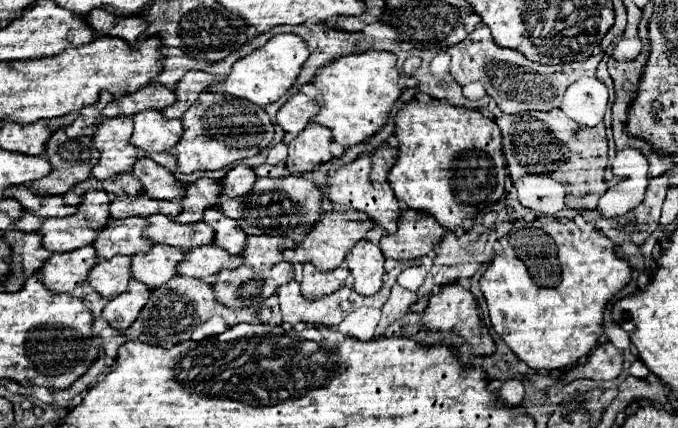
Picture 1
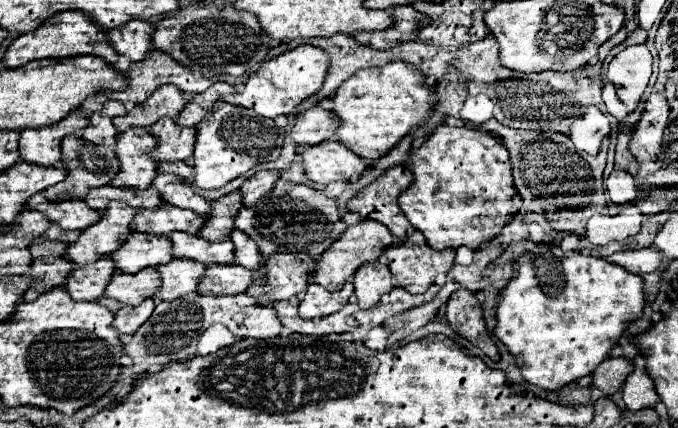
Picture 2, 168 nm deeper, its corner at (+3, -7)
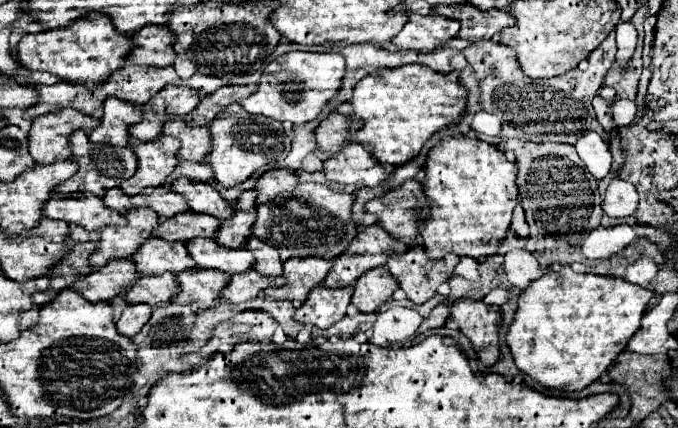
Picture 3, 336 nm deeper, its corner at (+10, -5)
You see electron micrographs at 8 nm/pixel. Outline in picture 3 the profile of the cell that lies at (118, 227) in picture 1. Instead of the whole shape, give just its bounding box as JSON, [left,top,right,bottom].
[130,238,196,274]

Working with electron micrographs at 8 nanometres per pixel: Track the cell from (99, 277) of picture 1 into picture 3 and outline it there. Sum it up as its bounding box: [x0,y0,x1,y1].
[124,274,178,306]

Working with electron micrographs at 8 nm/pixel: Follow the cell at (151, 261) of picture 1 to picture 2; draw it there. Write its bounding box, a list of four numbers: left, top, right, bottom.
[153,258,205,302]

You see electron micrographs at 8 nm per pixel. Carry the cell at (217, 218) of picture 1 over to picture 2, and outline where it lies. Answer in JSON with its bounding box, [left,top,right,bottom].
[231,230,265,270]

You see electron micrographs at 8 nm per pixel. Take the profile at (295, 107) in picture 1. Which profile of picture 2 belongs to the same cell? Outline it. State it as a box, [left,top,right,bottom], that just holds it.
[291,106,341,146]

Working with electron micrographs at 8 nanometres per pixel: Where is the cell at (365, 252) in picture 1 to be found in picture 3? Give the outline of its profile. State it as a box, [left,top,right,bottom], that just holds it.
[352,266,398,312]

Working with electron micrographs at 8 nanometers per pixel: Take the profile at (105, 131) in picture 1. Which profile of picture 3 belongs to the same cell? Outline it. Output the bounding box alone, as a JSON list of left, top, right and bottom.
[120,136,178,194]

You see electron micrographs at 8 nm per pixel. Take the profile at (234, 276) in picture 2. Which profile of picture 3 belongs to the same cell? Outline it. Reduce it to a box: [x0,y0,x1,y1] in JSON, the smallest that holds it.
[220,270,286,302]

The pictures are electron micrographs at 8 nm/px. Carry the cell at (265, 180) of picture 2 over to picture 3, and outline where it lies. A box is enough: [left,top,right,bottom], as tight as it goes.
[254,170,298,204]

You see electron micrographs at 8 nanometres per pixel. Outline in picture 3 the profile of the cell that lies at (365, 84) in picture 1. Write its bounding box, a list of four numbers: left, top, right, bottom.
[348,64,466,166]

